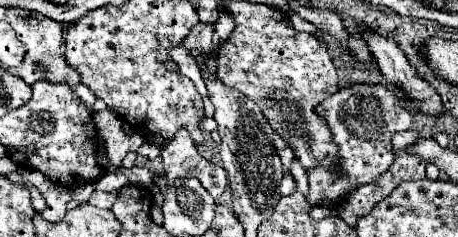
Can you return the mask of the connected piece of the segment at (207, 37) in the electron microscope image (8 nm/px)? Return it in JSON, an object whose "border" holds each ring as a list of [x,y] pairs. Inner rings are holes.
{"border":[[[199,22],[199,26],[195,26],[195,28],[187,34],[183,46],[191,48],[191,50],[197,48],[197,50],[209,54],[209,52],[215,52],[215,50],[217,50],[217,46],[219,46],[217,42],[219,42],[219,36],[217,36],[217,32],[215,32],[215,26],[205,26],[203,22]]]}

